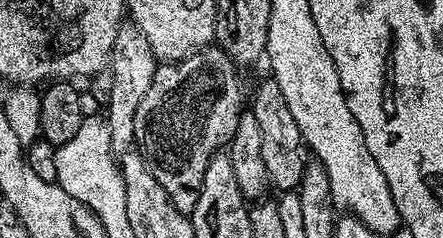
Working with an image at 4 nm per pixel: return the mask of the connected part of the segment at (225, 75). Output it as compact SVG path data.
M219 46L209 47L179 62L161 63L150 82L150 90L146 90L146 98L142 98L142 106L138 106L138 114L134 118L135 151L146 162L150 174L158 178L158 186L166 190L170 202L174 202L176 209L185 214L191 214L194 206L198 206L198 194L202 190L202 178L206 178L210 158L231 141L238 130L240 117L246 111L244 84L236 72L239 72L237 65Z

